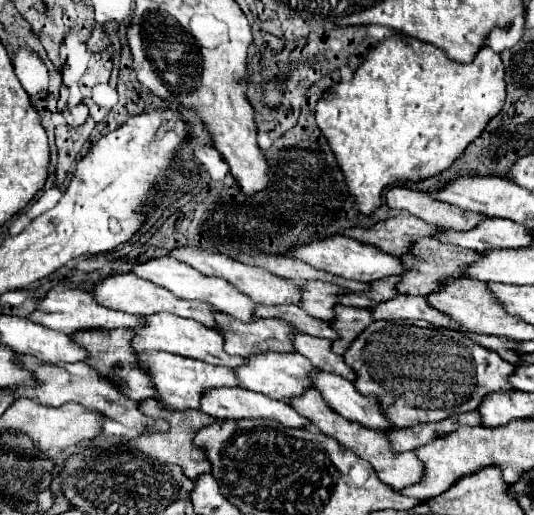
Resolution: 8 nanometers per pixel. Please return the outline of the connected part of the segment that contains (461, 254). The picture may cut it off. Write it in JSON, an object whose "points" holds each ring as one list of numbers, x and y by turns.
{"points":[[422,238,422,242,414,242,414,250,410,254,402,254,400,262,408,266,406,274,402,274,402,280,398,284,398,294,412,294,412,296,428,296,430,292,436,292,440,282,446,276,460,276,460,270,472,264,478,258,478,252,466,250,454,244,444,244,434,238]]}

